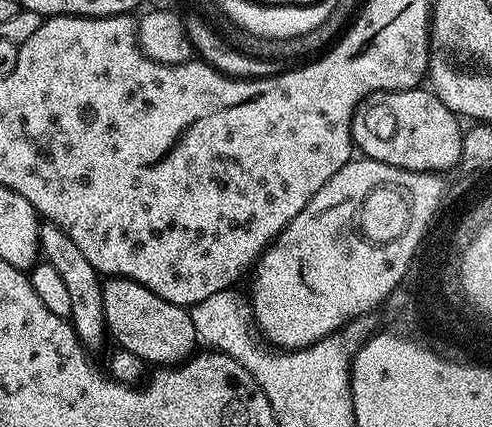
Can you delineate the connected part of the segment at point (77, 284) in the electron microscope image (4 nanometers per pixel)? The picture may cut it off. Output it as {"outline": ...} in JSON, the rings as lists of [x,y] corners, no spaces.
{"outline":[[[47,222],[40,226],[40,251],[43,259],[64,279],[70,297],[70,323],[76,331],[76,337],[85,349],[100,348],[106,341],[104,326],[104,311],[102,310],[102,290],[104,289],[102,277],[99,272],[90,266],[90,262],[78,246],[74,246],[70,236],[64,230]]]}

